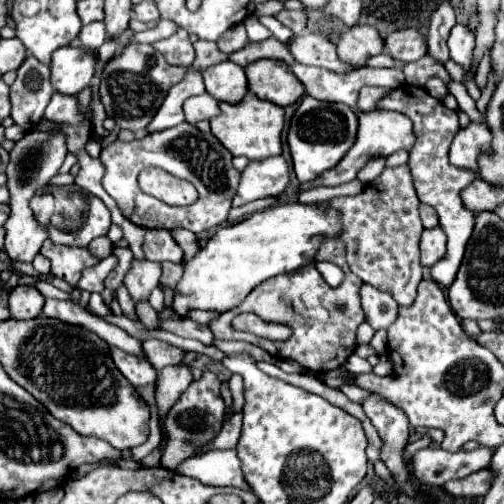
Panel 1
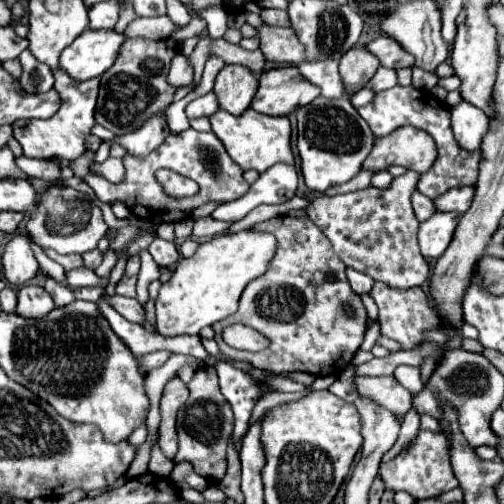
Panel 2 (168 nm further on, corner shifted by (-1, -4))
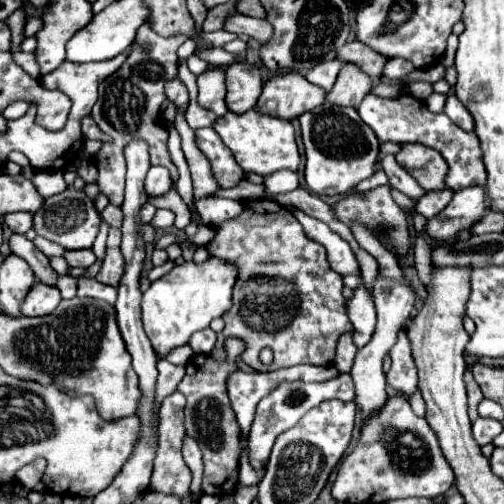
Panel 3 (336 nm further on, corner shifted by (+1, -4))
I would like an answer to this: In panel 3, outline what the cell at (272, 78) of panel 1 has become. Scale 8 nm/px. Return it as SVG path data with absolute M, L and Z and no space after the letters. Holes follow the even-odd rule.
M297 72L273 76L255 104L255 110L281 120L293 120L325 102L325 90L311 84Z

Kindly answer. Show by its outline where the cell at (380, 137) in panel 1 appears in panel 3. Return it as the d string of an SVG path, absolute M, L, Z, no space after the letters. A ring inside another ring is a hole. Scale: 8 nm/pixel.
M403 144L403 150L397 154L397 162L417 180L425 192L447 188L445 176L449 166L439 152L423 144Z

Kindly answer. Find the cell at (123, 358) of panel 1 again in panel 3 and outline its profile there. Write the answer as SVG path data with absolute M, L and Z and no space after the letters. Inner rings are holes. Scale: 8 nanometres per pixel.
M185 344L183 348L175 348L175 352L171 352L171 356L167 356L167 360L171 364L177 364L177 366L185 366L193 356L193 350L189 344Z

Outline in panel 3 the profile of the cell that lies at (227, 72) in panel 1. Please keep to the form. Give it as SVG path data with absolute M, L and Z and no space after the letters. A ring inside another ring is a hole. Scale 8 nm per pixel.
M235 62L227 66L227 108L235 114L251 110L263 90L261 72L255 64Z

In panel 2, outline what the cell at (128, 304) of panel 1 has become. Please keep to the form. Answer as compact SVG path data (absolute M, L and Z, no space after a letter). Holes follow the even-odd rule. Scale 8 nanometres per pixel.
M135 276L131 278L121 278L119 284L117 284L117 294L121 296L127 296L127 298L133 298L135 296Z

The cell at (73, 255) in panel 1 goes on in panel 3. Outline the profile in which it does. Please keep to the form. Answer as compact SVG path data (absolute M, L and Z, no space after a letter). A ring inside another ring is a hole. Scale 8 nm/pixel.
M37 236L37 238L35 238L35 246L37 246L45 256L63 256L63 252L65 252L59 244L49 242L49 240L41 238L41 236Z

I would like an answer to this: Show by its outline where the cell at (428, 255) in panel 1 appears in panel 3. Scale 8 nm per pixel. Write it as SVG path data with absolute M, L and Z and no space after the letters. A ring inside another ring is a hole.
M467 186L453 192L453 200L431 222L427 220L427 234L433 240L451 240L461 230L471 228L487 212L487 194L483 186Z

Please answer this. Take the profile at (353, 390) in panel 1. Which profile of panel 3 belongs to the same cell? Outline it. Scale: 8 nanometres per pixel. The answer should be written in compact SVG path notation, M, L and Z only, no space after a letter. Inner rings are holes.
M341 374L333 380L327 380L327 382L281 382L277 388L273 388L273 392L269 392L259 404L257 404L257 414L255 414L255 420L253 420L253 426L251 426L251 432L249 432L249 446L251 446L251 464L253 468L259 472L269 454L271 454L271 448L275 444L275 438L285 432L287 428L295 426L307 410L315 408L317 404L325 402L325 400L341 400L341 402L351 402L355 398L355 386L353 386L353 380L349 374Z

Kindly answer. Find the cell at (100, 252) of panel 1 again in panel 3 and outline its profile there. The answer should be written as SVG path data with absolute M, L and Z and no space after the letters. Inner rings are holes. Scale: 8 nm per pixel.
M65 250L65 256L69 266L79 266L79 268L89 268L97 258L91 250Z

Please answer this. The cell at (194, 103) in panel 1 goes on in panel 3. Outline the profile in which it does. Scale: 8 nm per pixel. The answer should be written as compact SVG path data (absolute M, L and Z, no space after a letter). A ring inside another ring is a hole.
M215 64L197 76L199 106L213 110L217 116L227 114L225 106L225 66Z

